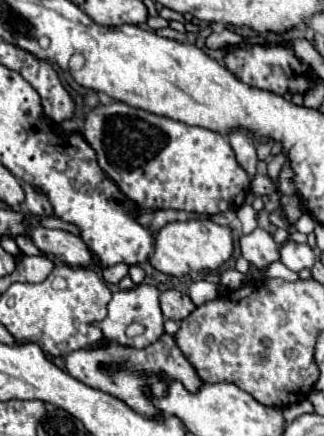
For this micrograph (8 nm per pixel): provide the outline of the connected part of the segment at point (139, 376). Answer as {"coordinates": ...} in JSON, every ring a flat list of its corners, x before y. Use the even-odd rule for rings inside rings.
{"coordinates":[[167,334,159,336,155,344,147,346,143,350,119,346,119,344,107,342,107,340,93,348,75,350,65,358,65,368,71,376,81,380,83,384,87,384,91,388,99,388,99,390,123,400,131,410,135,410,147,418,161,416,161,412,153,406,151,398,147,396,147,388,151,388,153,396,165,396,165,392,167,392,165,378,179,380,189,392,197,392,203,386,203,380,199,378,199,374,195,372,191,362,183,356,183,352,175,344,175,340]]}

